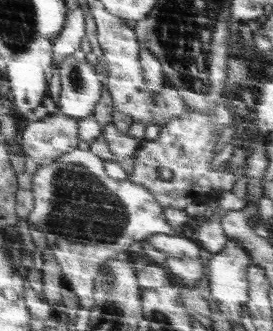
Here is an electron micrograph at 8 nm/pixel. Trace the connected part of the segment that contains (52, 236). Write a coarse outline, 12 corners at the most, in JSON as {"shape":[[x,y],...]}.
{"shape":[[79,147],[39,164],[27,216],[81,308],[107,260],[174,236],[156,197]]}

